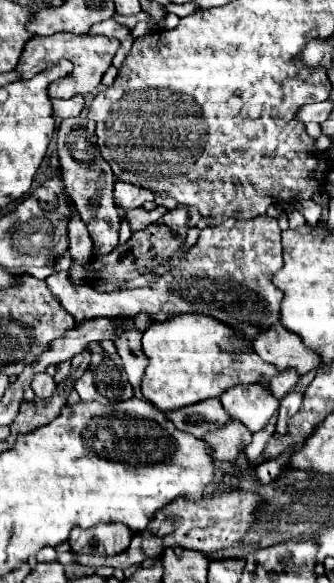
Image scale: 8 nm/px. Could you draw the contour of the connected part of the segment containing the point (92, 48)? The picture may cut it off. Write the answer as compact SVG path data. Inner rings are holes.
M56 33L56 35L50 35L50 37L36 35L26 43L26 47L22 51L22 57L20 57L20 63L16 65L16 73L18 73L20 79L30 79L30 69L44 69L44 61L48 65L56 65L58 59L64 57L74 65L74 69L66 77L50 83L48 95L58 97L58 99L70 99L74 95L90 95L100 85L104 71L112 65L112 57L116 55L118 45L120 45L118 39L104 37L104 35L96 35L96 37L72 35L72 33Z

